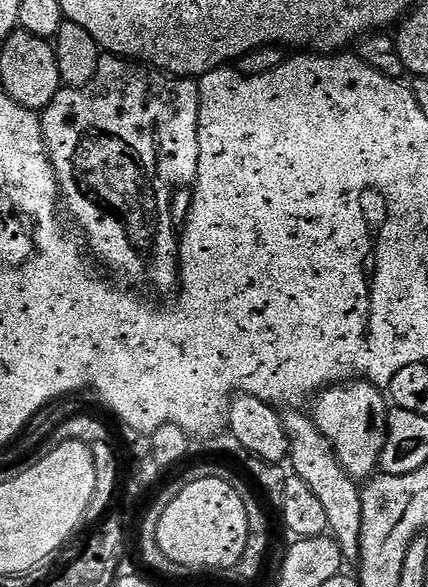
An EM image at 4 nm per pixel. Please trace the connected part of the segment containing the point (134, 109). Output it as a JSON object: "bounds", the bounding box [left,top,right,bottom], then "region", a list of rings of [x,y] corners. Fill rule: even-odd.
{"bounds":[40,55,200,288],"region":[[[101,55],[94,78],[81,88],[61,87],[60,93],[49,102],[40,116],[44,131],[44,144],[48,147],[48,157],[52,169],[56,171],[56,187],[59,199],[76,215],[76,220],[88,231],[92,248],[121,276],[132,284],[149,284],[152,288],[177,287],[180,278],[180,241],[178,229],[171,220],[171,198],[177,188],[195,185],[198,174],[198,114],[200,113],[200,85],[192,78],[177,78],[151,66],[133,62],[122,56]]]}

